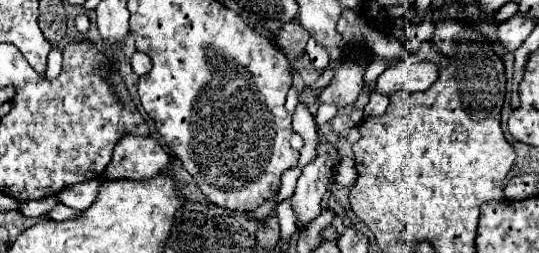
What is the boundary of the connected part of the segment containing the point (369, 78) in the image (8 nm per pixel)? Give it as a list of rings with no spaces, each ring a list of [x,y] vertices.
[[[376,59],[376,61],[372,61],[372,63],[368,65],[368,69],[366,69],[366,73],[364,73],[364,83],[366,83],[368,89],[374,87],[374,83],[376,83],[376,79],[378,79],[380,71],[386,69],[386,67],[388,67],[388,65],[386,65],[384,59]]]

